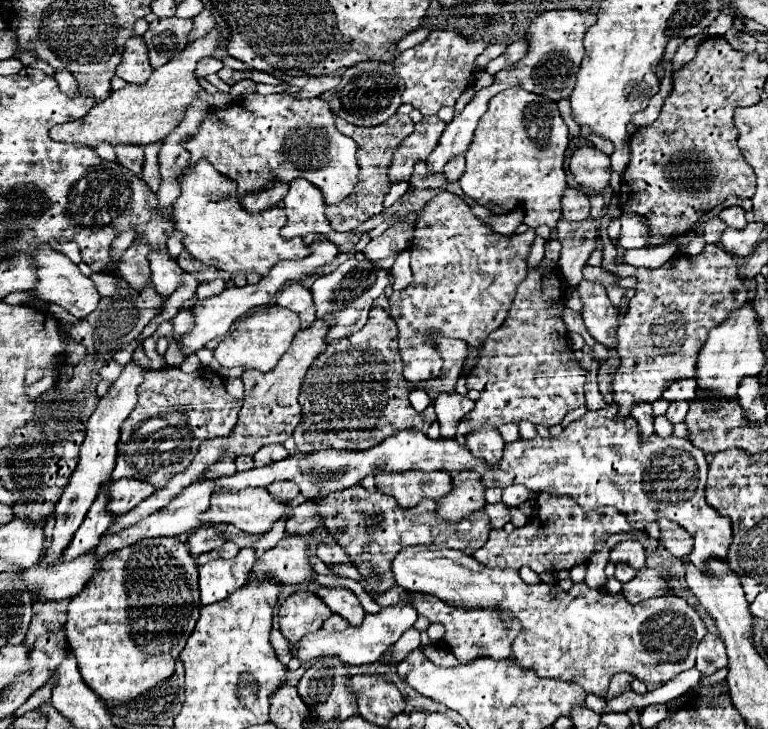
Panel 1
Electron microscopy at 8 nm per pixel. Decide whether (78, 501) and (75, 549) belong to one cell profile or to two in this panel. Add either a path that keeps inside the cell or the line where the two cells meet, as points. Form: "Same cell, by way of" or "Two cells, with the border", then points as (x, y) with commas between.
Two cells, with the border (63, 562), (64, 553), (72, 542), (78, 527), (84, 522), (93, 500), (97, 497), (100, 485), (110, 477)

